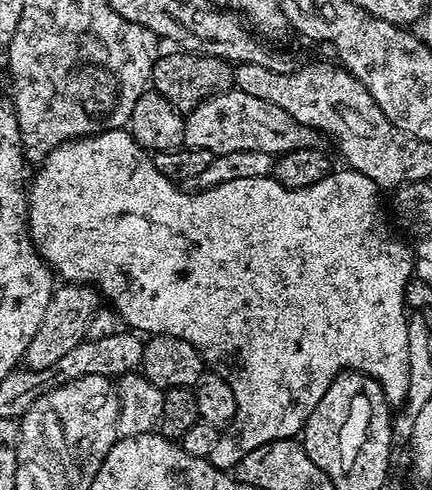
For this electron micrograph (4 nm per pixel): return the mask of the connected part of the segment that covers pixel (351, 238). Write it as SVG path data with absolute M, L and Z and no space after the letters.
M122 129L120 131L104 131L98 135L86 135L84 139L73 139L70 143L65 143L61 147L56 147L52 153L46 155L41 167L37 171L37 176L32 176L31 182L27 187L27 235L33 240L33 245L37 252L40 253L41 258L45 260L46 264L66 283L84 283L86 285L95 285L96 290L102 296L109 298L111 306L117 310L117 315L126 323L126 328L132 329L137 333L144 333L146 336L152 337L155 335L170 335L176 339L187 341L194 347L201 356L204 366L208 368L212 374L218 375L225 379L227 385L231 387L231 393L235 393L235 417L230 423L224 424L223 430L218 434L215 445L211 449L208 460L212 467L218 467L219 470L229 473L236 468L237 463L243 457L247 457L247 453L251 453L251 449L259 449L259 445L267 445L271 441L279 441L280 439L292 439L300 436L305 429L305 422L307 417L311 417L311 413L315 409L315 405L319 405L319 401L323 397L323 393L327 393L327 389L331 385L331 381L336 375L343 371L362 371L365 375L370 375L373 378L374 384L379 388L380 394L384 395L386 401L390 405L397 405L401 403L409 395L409 323L405 320L407 308L405 306L405 286L407 281L414 274L415 271L415 255L408 247L404 238L395 236L389 232L391 228L390 220L385 220L385 215L381 212L381 195L377 183L371 181L371 177L367 177L363 173L354 171L352 169L344 169L345 171L337 171L337 169L330 170L329 174L323 176L319 181L315 181L311 185L307 185L303 189L291 189L285 187L282 183L277 182L272 177L243 177L243 181L227 181L223 185L215 185L214 187L206 187L204 189L194 190L194 195L189 191L180 191L178 184L174 180L169 179L163 173L159 173L159 169L155 169L150 152L146 151L144 147L140 147L138 143L133 140L133 136L129 134L128 130Z

